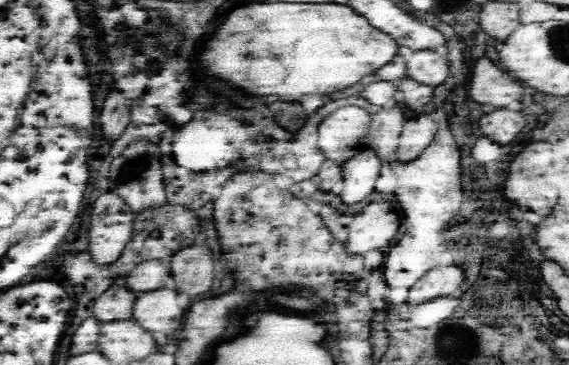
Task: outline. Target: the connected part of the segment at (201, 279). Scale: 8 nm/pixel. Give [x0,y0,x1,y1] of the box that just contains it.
[171,245,213,297]

